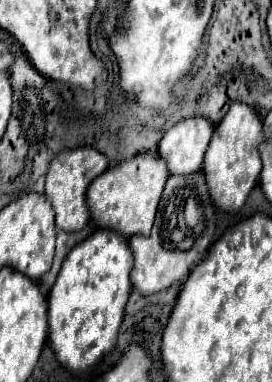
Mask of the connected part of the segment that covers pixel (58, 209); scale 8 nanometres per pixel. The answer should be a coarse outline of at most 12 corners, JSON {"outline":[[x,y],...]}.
{"outline":[[91,146],[63,150],[47,170],[45,196],[59,230],[89,222],[87,186],[107,158]]}

